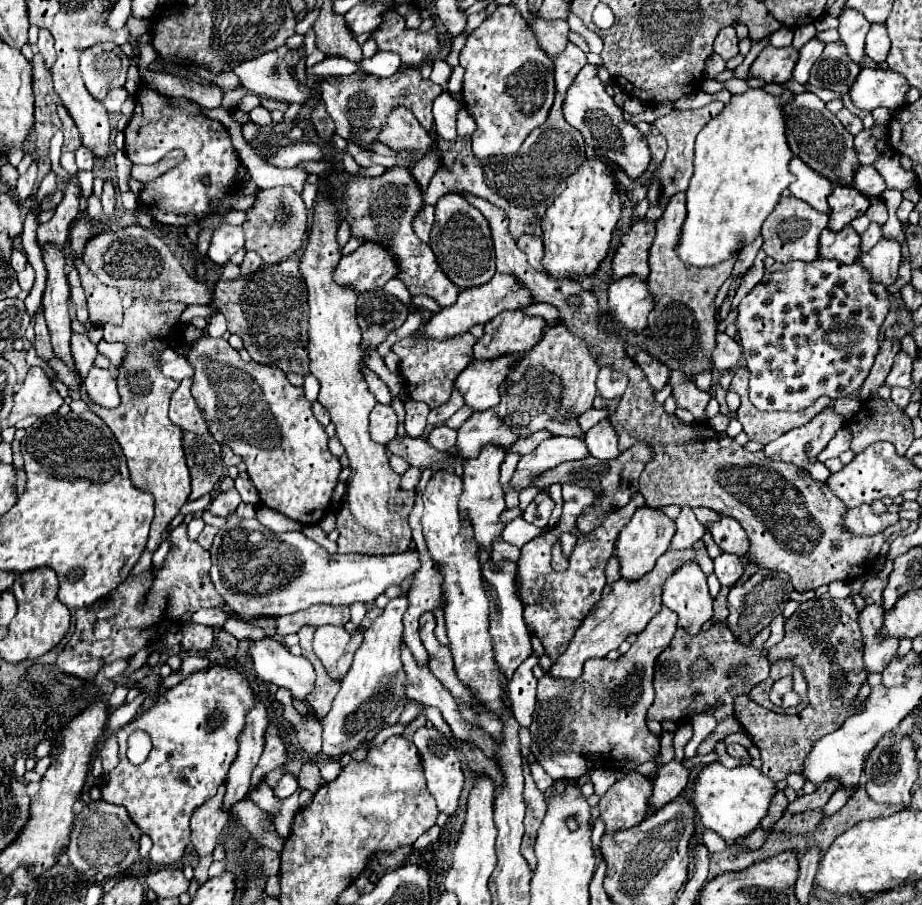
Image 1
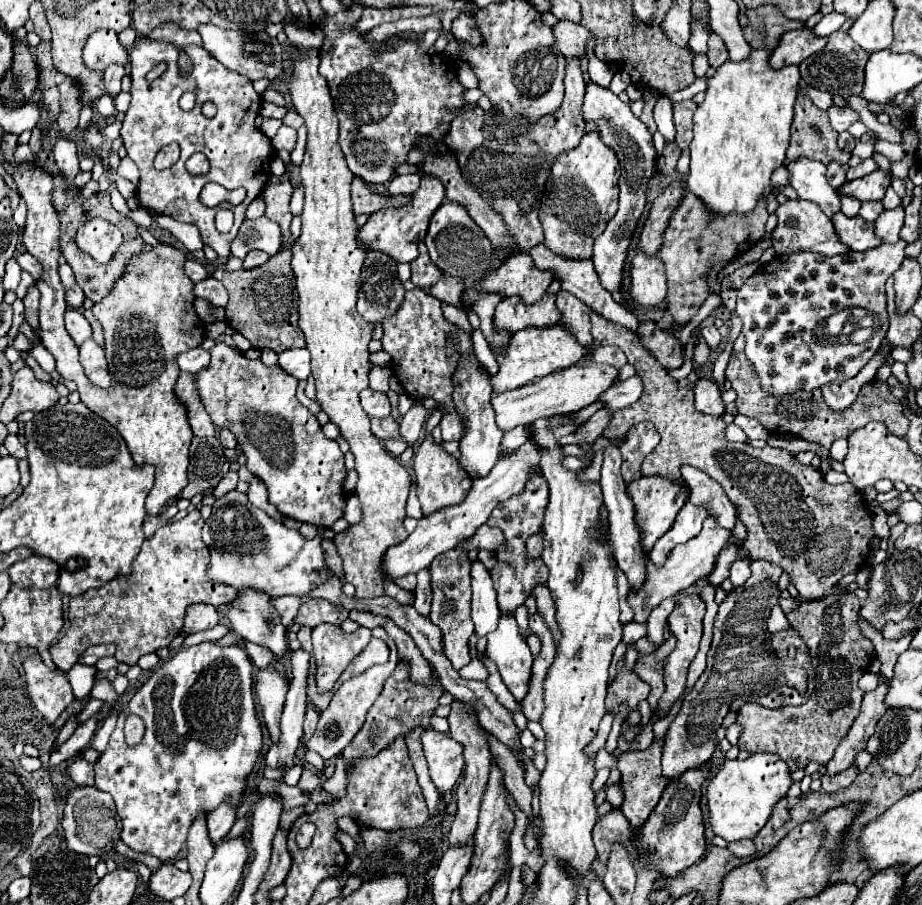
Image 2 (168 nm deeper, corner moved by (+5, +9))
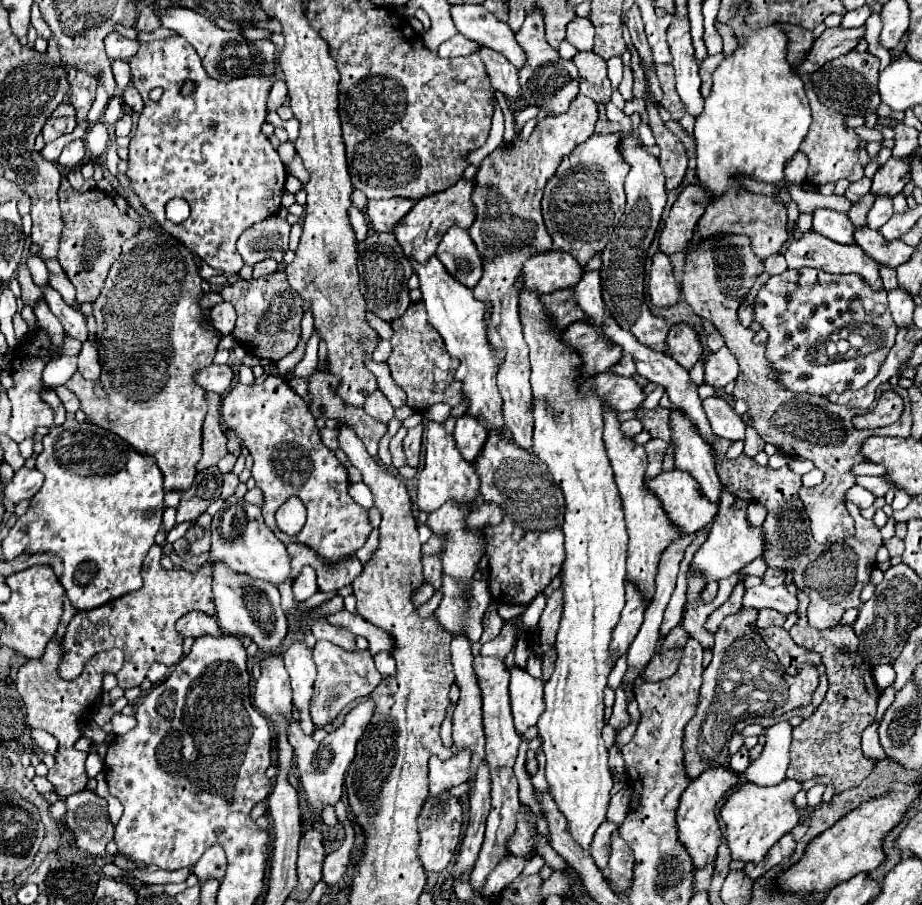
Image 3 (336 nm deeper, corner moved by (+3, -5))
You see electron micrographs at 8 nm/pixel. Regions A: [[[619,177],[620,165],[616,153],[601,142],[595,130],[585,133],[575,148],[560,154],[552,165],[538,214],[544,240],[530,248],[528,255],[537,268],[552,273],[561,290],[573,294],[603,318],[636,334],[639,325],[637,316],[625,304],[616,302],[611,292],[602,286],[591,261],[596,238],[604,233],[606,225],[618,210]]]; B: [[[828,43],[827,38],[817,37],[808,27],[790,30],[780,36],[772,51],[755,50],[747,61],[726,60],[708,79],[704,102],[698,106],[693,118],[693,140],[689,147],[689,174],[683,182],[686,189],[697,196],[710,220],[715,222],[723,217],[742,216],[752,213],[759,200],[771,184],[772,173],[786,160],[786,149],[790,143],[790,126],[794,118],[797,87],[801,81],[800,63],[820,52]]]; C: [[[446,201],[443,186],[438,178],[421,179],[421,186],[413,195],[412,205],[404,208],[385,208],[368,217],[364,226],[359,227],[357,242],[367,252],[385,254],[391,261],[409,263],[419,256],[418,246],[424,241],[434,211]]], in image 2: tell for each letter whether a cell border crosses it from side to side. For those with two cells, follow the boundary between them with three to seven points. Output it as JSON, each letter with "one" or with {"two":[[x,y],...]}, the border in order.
{"A":{"two":[[544,243],[548,250],[566,258],[590,259]]},"B":{"two":[[771,51],[767,58],[767,63],[771,67],[778,69],[792,63],[798,65]]},"C":"one"}

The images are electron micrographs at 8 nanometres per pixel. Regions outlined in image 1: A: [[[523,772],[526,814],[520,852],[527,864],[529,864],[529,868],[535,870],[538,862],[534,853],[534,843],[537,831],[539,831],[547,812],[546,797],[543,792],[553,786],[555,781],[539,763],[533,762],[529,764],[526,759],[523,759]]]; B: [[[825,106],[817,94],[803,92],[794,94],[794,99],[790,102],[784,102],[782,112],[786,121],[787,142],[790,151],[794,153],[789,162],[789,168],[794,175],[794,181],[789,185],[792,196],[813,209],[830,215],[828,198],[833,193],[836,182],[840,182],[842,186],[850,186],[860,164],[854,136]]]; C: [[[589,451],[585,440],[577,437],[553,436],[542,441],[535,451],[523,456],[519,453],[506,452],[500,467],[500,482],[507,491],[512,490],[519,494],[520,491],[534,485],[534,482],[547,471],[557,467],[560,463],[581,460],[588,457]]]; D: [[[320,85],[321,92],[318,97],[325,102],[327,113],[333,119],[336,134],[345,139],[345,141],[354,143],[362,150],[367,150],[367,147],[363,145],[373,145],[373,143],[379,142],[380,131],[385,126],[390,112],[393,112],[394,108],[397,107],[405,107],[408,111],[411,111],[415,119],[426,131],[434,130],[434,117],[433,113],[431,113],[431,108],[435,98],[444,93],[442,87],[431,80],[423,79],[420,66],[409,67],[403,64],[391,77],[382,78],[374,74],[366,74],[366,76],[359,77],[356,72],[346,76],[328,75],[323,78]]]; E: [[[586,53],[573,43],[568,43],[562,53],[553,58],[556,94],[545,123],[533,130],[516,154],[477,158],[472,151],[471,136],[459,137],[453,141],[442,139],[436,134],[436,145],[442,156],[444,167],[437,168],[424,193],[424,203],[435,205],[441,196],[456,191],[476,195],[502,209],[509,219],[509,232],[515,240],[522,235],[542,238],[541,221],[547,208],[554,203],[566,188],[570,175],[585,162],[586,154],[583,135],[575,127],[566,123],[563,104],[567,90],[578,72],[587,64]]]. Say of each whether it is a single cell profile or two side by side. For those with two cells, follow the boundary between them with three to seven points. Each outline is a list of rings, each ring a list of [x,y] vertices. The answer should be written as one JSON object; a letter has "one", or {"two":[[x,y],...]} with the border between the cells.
{"A":{"two":[[530,764],[528,768],[532,780],[542,793]]},"B":{"two":[[794,156],[799,157],[817,173],[822,174],[834,184]]},"C":{"two":[[520,456],[514,472],[506,487]]},"D":"one","E":"one"}

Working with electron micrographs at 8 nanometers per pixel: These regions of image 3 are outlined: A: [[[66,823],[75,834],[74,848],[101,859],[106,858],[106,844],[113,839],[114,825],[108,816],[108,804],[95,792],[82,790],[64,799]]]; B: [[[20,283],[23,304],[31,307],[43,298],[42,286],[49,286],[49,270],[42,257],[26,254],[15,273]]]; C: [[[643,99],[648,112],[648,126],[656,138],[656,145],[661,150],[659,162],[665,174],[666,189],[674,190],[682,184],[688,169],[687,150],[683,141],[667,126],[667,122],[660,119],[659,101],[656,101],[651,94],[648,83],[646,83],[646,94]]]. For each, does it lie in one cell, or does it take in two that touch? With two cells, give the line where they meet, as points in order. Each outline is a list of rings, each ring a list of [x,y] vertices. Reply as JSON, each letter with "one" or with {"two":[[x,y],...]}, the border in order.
{"A":"one","B":{"two":[[24,261],[32,280],[41,287]]},"C":"one"}

